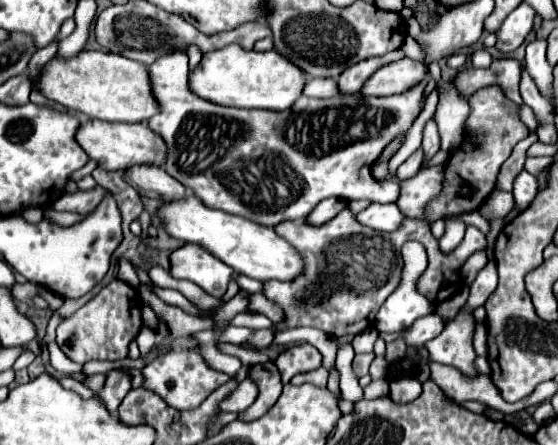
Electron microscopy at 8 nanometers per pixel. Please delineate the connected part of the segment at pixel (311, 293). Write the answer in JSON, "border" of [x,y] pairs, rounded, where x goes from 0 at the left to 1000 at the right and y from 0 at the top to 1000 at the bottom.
{"border":[[[625,467],[611,472],[597,494],[575,508],[561,508],[550,499],[507,499],[493,508],[493,521],[500,521],[500,530],[507,530],[543,575],[547,602],[543,620],[532,620],[529,629],[471,634],[468,661],[507,697],[507,719],[489,728],[489,737],[450,746],[443,778],[457,787],[475,787],[478,778],[486,778],[493,746],[532,733],[561,733],[600,760],[622,751],[636,755],[665,737],[679,692],[715,643],[715,616],[722,602],[719,553],[729,539],[747,539],[765,562],[767,598],[747,631],[747,649],[758,656],[758,665],[765,665],[765,674],[772,674],[772,683],[787,683],[826,652],[826,647],[805,652],[805,643],[808,638],[823,643],[826,634],[823,607],[837,584],[837,575],[869,557],[869,530],[851,508],[837,508],[833,539],[828,539],[808,571],[797,571],[787,562],[783,539],[776,535],[765,499],[758,494],[726,490],[722,512],[708,521],[676,521],[668,512],[643,503]]]}

